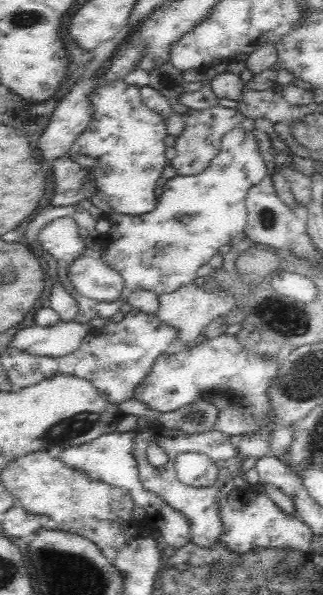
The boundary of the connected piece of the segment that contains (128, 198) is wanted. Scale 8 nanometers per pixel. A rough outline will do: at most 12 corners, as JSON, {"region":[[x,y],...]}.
{"region":[[124,82],[90,93],[66,157],[103,216],[154,209],[164,120]]}

